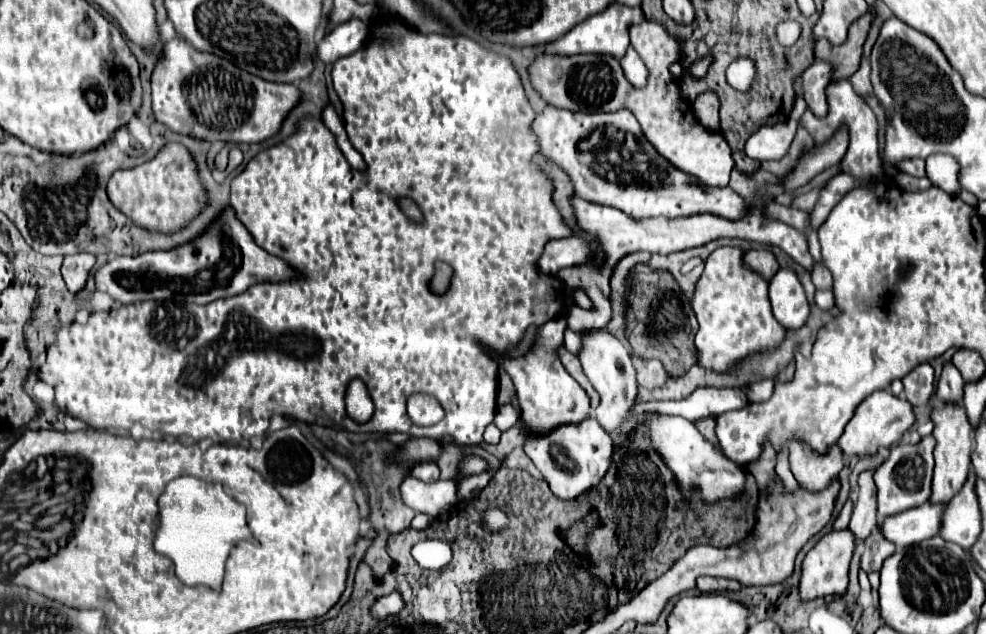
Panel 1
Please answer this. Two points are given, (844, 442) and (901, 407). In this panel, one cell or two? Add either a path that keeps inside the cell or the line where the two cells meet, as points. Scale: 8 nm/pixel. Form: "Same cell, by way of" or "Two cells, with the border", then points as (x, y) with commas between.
Same cell, by way of (871, 427)

